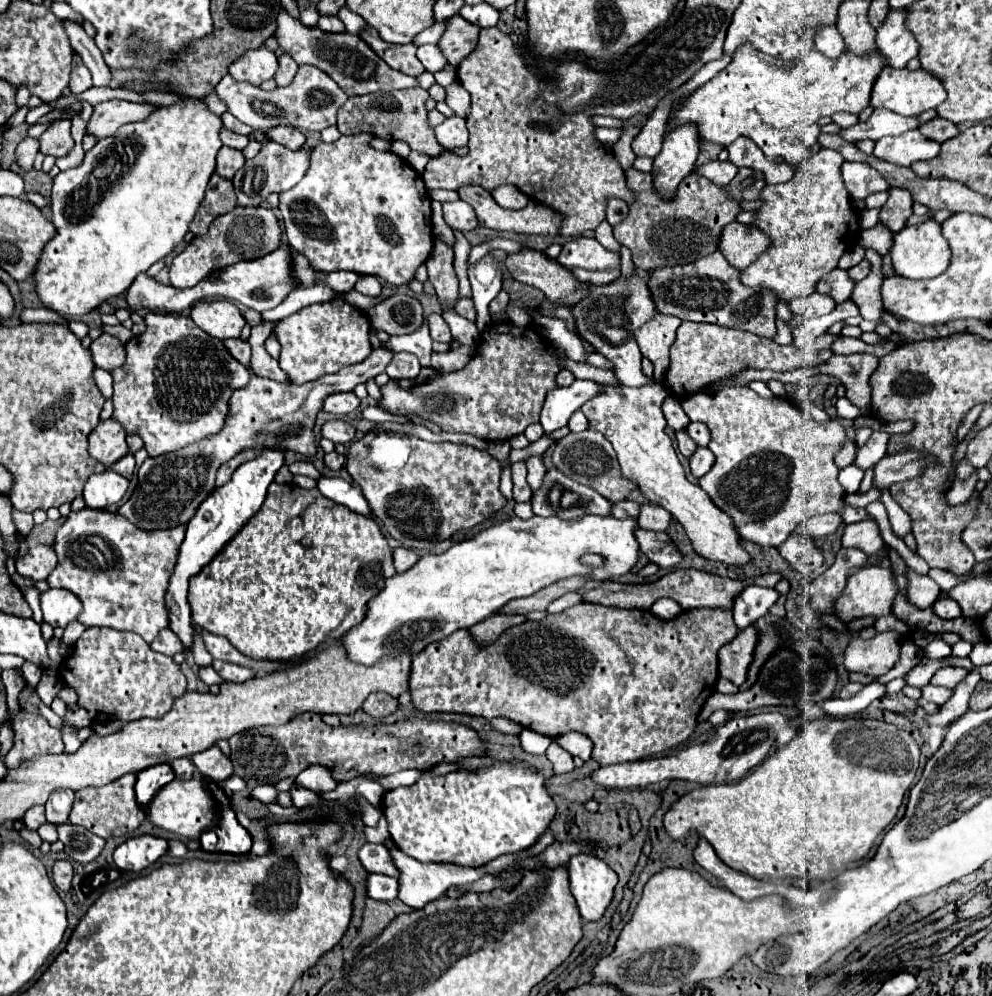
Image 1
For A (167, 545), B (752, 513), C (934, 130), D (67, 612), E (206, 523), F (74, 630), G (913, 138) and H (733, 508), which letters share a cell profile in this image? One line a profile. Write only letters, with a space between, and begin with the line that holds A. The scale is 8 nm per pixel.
A
B H
C
D
E
F
G

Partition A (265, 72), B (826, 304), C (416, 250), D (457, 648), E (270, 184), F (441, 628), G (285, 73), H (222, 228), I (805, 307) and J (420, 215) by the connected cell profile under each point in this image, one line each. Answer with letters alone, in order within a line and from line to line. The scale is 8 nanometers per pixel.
A
B I
C J
D
E
F
G
H

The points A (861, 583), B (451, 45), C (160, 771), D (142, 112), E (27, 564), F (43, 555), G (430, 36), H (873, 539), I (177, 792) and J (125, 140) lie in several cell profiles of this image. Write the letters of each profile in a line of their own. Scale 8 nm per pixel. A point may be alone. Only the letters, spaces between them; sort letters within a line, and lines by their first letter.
A
B
C
D
E F
G
H
I
J

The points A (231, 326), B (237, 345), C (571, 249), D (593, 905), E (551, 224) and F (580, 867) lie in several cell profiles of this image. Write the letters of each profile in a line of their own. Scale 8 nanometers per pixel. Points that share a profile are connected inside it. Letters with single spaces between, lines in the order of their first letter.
A
B
C
D F
E

